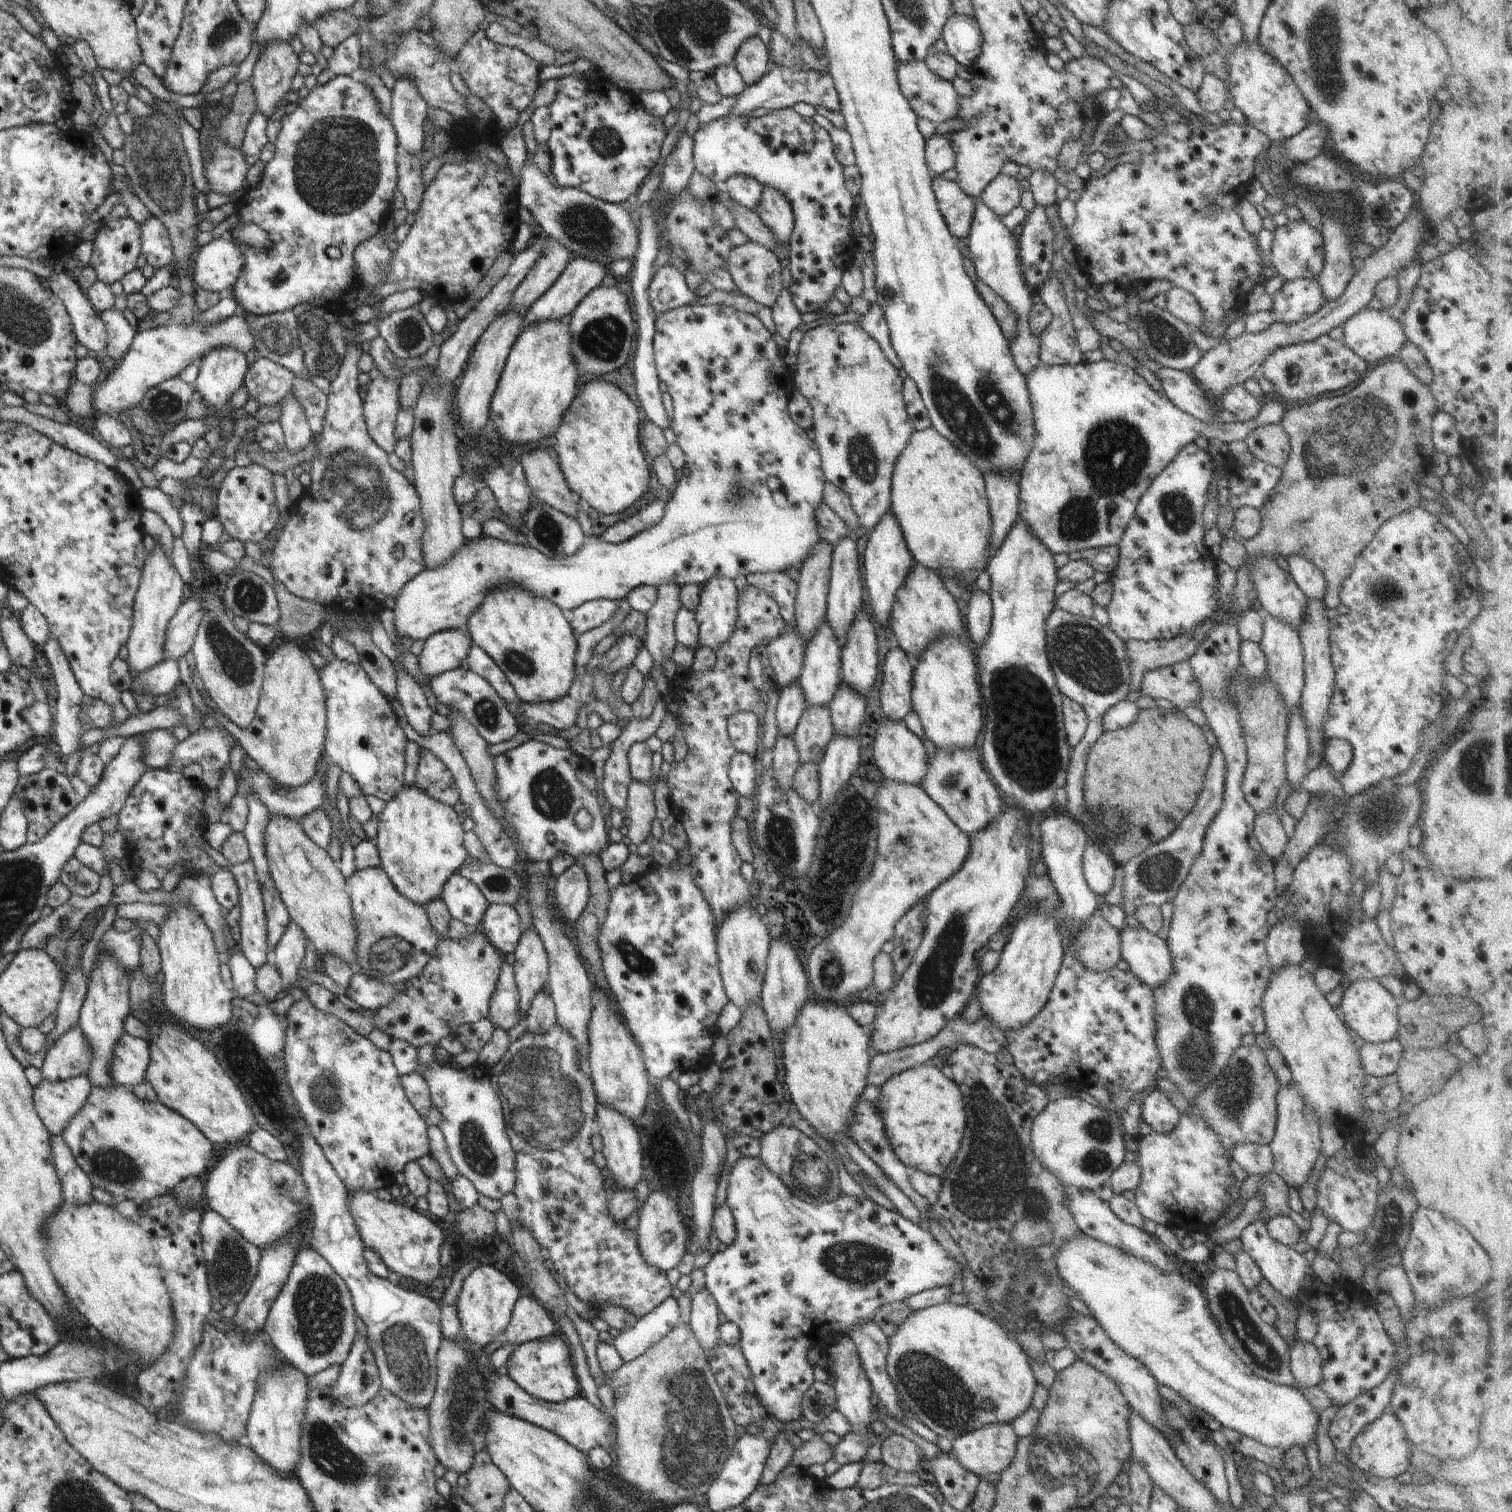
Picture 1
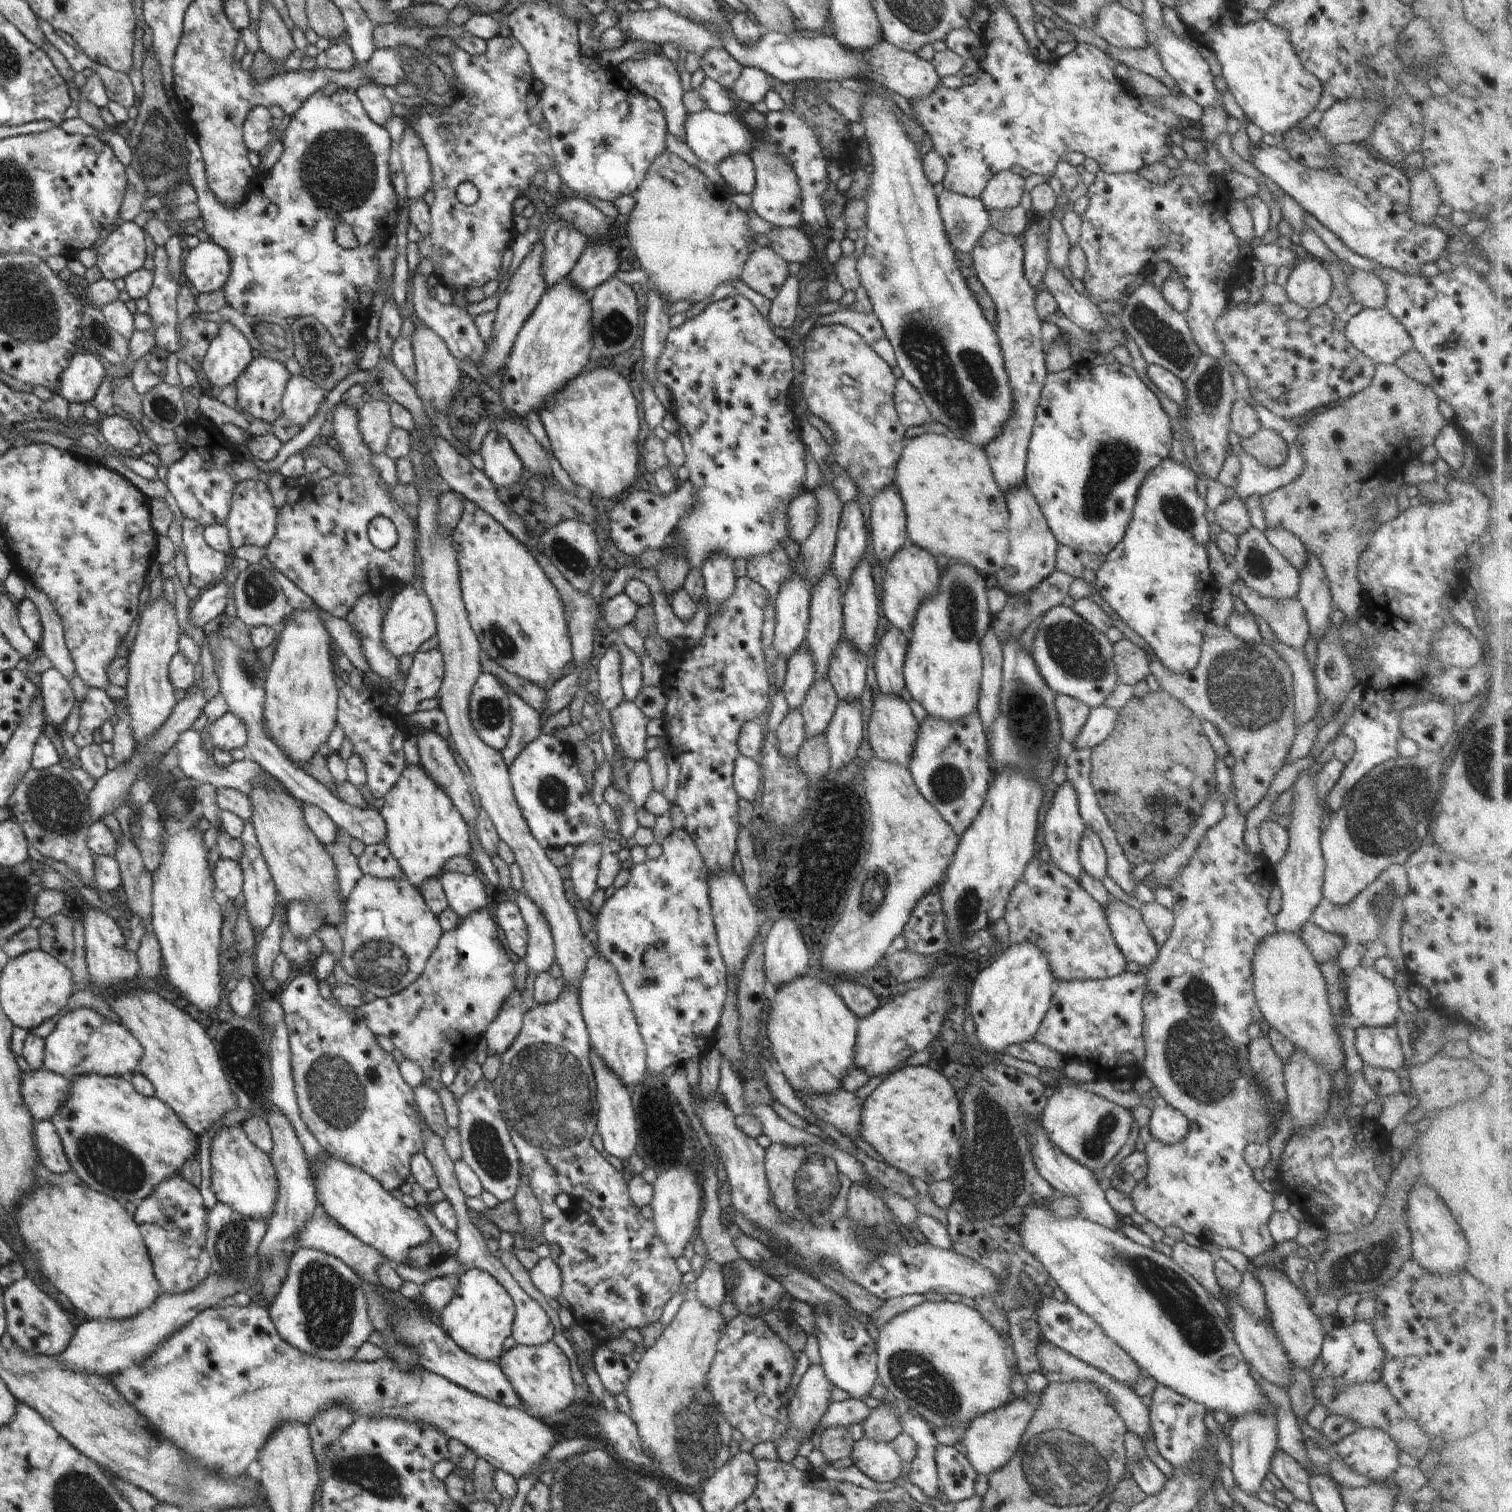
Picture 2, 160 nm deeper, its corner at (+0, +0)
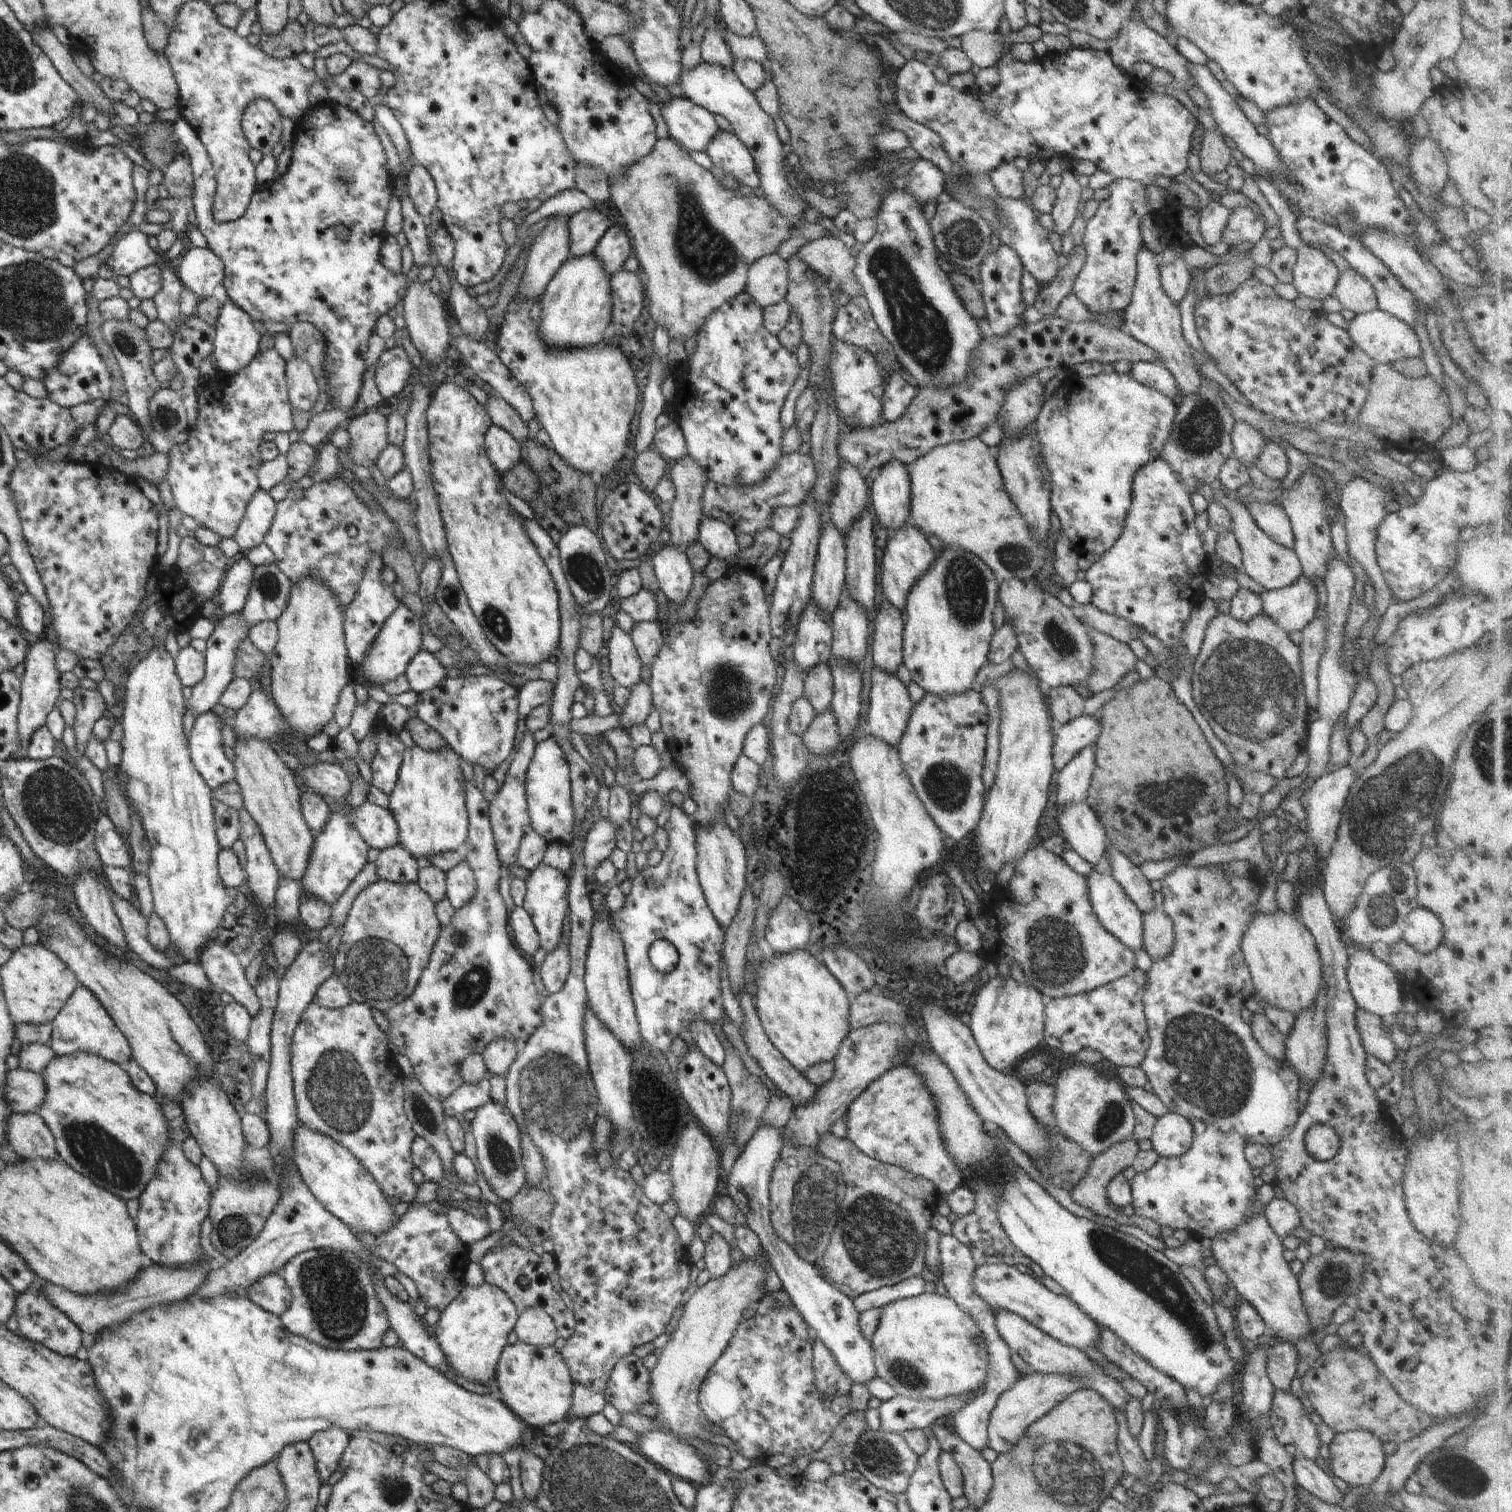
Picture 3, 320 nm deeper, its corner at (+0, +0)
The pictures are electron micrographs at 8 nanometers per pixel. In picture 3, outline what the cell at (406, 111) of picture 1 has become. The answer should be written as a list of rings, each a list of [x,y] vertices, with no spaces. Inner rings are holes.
[[[413,162],[413,169],[409,172],[407,191],[418,214],[428,220],[437,207],[438,193],[432,175],[418,162]]]

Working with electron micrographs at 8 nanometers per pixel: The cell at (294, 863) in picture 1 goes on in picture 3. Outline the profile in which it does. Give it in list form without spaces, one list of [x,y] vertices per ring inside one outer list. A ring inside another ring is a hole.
[[[251,736],[236,737],[233,749],[232,764],[236,771],[235,781],[240,786],[244,801],[243,807],[256,821],[278,872],[287,879],[300,882],[316,833],[304,820],[300,804],[302,790],[293,772],[265,740]]]

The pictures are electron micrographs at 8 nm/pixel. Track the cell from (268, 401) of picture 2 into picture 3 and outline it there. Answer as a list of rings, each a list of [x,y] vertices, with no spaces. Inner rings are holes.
[[[264,349],[259,350],[253,358],[253,361],[250,362],[244,370],[236,373],[234,376],[230,377],[226,372],[218,371],[214,376],[207,378],[204,381],[204,384],[202,384],[202,390],[197,394],[198,415],[196,416],[194,426],[188,429],[188,440],[185,443],[173,445],[167,453],[169,458],[169,467],[165,479],[173,492],[175,501],[174,507],[178,508],[184,515],[188,515],[190,518],[197,520],[202,527],[206,527],[217,535],[220,535],[222,539],[233,536],[240,524],[240,521],[244,518],[249,500],[258,492],[258,489],[260,489],[257,472],[259,471],[259,466],[264,462],[259,453],[261,442],[264,442],[262,439],[264,434],[266,434],[266,432],[290,432],[294,429],[294,424],[292,423],[293,406],[291,405],[287,391],[285,364],[286,361],[278,351],[276,351],[276,349]]]

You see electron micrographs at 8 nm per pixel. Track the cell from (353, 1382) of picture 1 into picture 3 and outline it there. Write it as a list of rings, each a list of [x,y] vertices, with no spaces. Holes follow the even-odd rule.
[[[328,1429],[317,1432],[307,1443],[310,1445],[315,1467],[321,1484],[337,1470],[341,1454],[350,1440],[349,1432],[342,1429]]]

